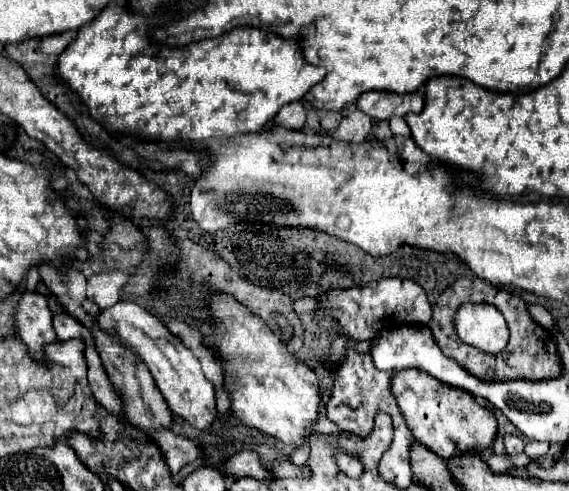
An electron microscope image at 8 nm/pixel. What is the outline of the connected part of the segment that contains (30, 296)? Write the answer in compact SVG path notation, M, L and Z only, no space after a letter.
M24 292L18 302L16 312L16 334L28 346L28 352L44 362L44 348L50 342L56 342L56 332L52 326L52 310L46 296L38 292Z

